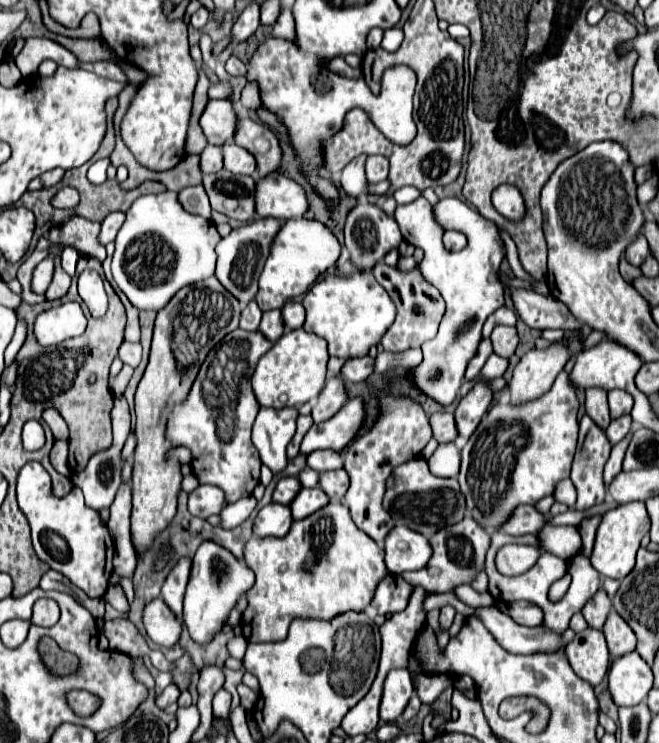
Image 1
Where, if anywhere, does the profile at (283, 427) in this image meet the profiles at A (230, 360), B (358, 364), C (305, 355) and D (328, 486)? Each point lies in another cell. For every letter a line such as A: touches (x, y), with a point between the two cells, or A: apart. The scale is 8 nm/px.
A: touches (251, 438)
B: apart
C: touches (280, 407)
D: apart

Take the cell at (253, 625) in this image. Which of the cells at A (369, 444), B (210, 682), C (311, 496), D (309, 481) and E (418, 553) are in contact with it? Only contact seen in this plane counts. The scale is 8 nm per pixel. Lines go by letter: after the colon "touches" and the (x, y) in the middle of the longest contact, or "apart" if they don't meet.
A: touches (359, 527)
B: apart
C: touches (313, 513)
D: apart
E: touches (385, 560)

